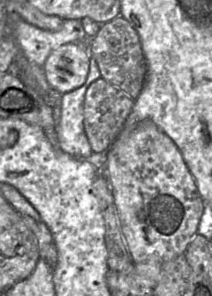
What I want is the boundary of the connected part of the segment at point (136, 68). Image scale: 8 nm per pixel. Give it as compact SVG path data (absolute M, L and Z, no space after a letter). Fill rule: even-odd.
M122 16L102 24L98 34L88 42L90 57L93 56L101 78L122 90L133 101L137 99L146 79L146 61L136 30Z

